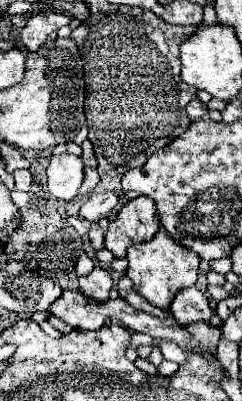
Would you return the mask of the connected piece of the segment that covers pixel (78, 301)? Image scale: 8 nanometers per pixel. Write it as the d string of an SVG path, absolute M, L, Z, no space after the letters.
M64 290L60 300L54 302L50 306L50 314L54 314L56 318L60 318L62 322L66 322L68 326L76 328L76 330L98 330L104 326L106 320L118 320L124 326L130 326L130 330L134 332L142 332L142 334L150 334L152 338L162 338L162 340L172 340L176 342L180 348L190 348L190 350L200 350L198 342L194 342L188 332L184 332L182 328L178 328L178 322L174 320L158 320L146 312L138 312L134 308L130 308L130 304L126 304L126 300L116 298L116 300L106 300L106 302L98 302L98 300L90 300L88 296L82 296L80 290Z

